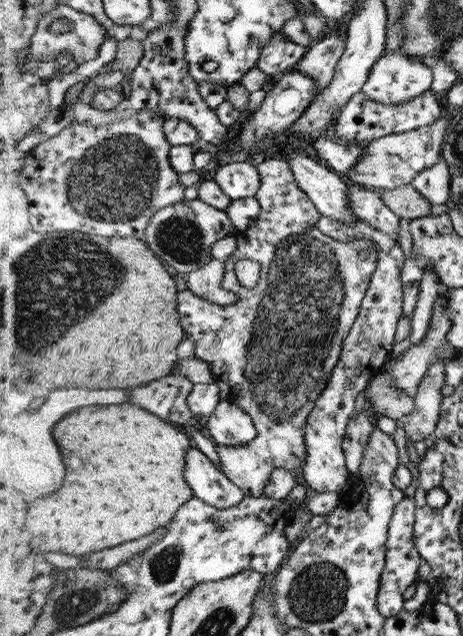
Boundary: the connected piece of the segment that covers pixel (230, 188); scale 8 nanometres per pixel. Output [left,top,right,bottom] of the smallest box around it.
[214,158,260,200]

